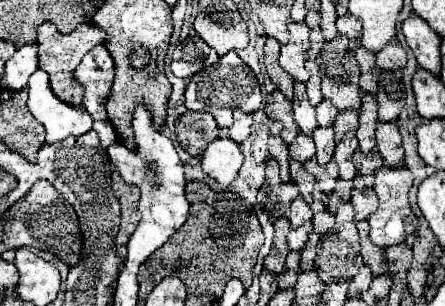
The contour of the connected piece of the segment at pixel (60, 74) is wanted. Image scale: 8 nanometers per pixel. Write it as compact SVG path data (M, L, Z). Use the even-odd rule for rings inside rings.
M51 23L39 25L39 29L37 29L39 67L49 73L49 77L51 77L51 89L55 89L55 95L59 99L69 101L73 105L81 105L83 87L79 87L79 83L71 79L71 71L75 69L75 65L79 65L79 61L83 59L85 53L89 53L95 45L99 45L103 41L105 41L105 33L99 27L95 27L95 25L79 25L77 33L69 33L69 35L59 33L57 27L51 25Z

